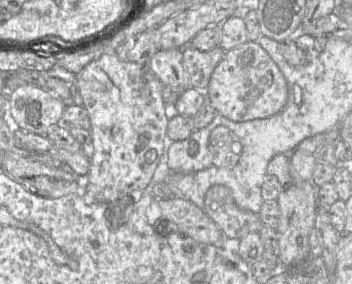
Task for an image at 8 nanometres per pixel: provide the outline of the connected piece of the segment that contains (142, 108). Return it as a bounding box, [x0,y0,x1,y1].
[74,55,168,206]

